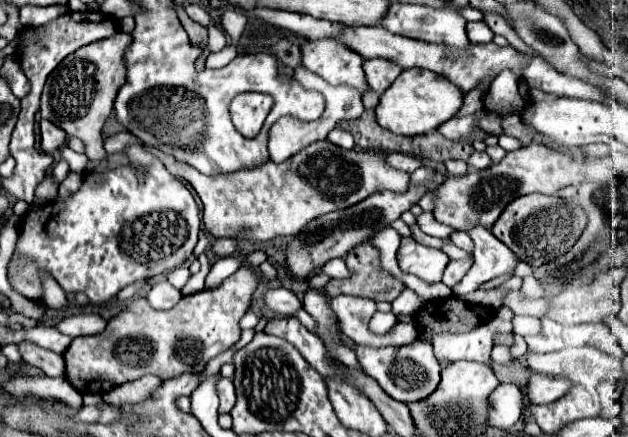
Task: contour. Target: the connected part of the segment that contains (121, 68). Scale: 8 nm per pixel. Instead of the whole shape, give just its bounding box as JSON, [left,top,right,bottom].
[41,32,131,160]

